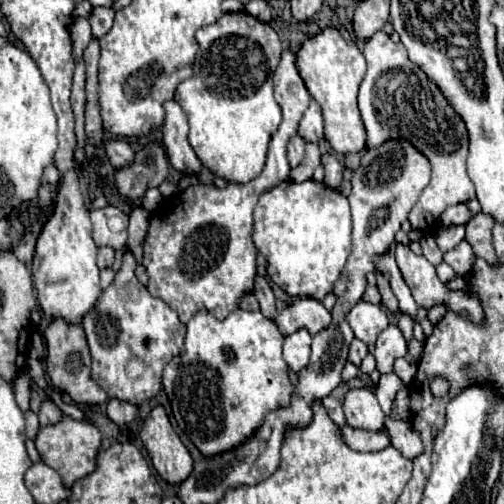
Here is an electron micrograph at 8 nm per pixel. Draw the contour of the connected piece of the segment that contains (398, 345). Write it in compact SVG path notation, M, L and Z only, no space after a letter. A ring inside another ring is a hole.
M390 325L378 335L378 341L376 341L376 351L374 351L376 369L380 373L392 373L394 359L404 357L406 351L408 347L406 347L406 339L402 331L396 325Z

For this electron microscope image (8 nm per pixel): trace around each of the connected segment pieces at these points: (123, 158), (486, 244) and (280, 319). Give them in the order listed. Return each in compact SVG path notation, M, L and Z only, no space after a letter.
M122 139L106 141L104 149L106 149L106 157L110 159L110 163L114 167L126 167L132 161L132 157L134 157L132 147L126 141L122 141Z
M476 213L470 223L466 225L466 241L472 245L474 253L488 263L496 263L494 247L492 247L492 227L494 227L494 217L486 213Z
M292 297L286 309L276 317L276 325L284 335L290 335L300 327L306 327L310 335L316 335L320 329L330 325L330 313L318 299Z

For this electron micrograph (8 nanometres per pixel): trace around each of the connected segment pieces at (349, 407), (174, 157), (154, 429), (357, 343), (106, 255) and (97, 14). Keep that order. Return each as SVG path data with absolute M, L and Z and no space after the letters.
M350 389L344 395L344 413L350 427L380 431L384 425L384 413L378 405L378 399L368 389Z
M176 101L164 103L164 145L168 151L170 165L184 175L198 175L202 163L188 143L188 117Z
M156 405L150 411L148 419L144 421L144 425L140 429L140 439L142 439L146 451L148 451L150 459L152 459L152 465L154 465L156 473L164 481L168 481L168 483L182 483L192 473L192 457L190 457L188 449L184 447L184 443L180 441L180 437L176 435L176 431L172 429L170 419L168 419L168 415L166 415L162 405Z
M354 339L350 343L350 355L348 355L348 361L352 361L354 365L360 365L360 361L368 355L368 345L362 343L360 339Z
M100 247L100 249L98 249L98 267L100 267L100 269L112 267L114 255L116 255L116 251L114 251L112 247Z
M94 7L92 13L88 15L88 21L92 25L92 33L96 37L102 37L110 31L110 27L114 23L114 11L110 7Z

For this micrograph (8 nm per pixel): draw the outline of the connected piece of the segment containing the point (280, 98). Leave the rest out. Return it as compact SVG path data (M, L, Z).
M292 51L282 53L274 73L274 97L282 109L282 123L270 141L266 165L256 179L244 185L230 183L226 189L198 183L182 191L184 201L180 193L152 213L142 259L148 273L148 291L168 303L184 325L198 311L226 319L240 307L242 295L252 291L258 255L252 243L252 211L262 191L290 177L286 143L298 131L298 123L312 99L296 69L296 55Z

